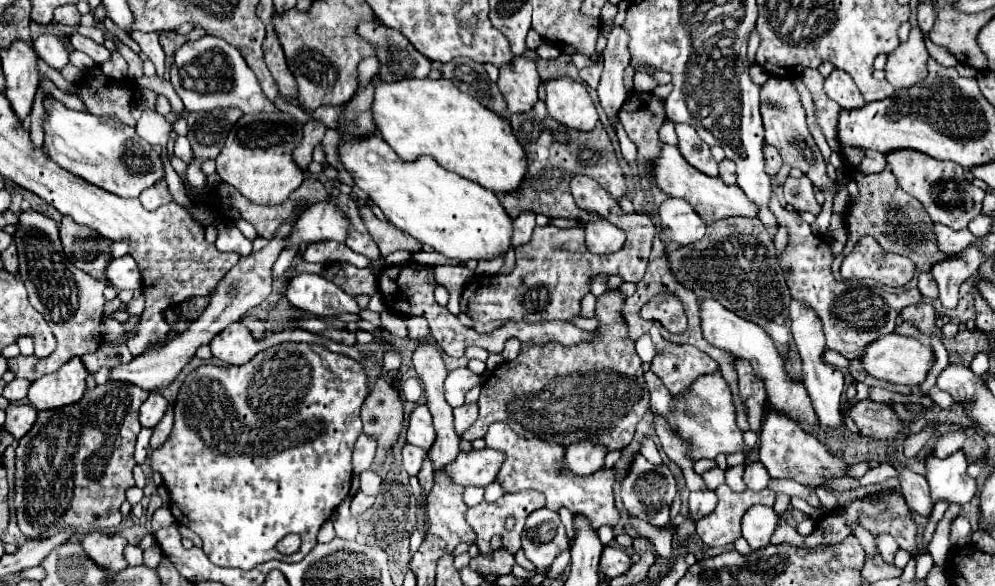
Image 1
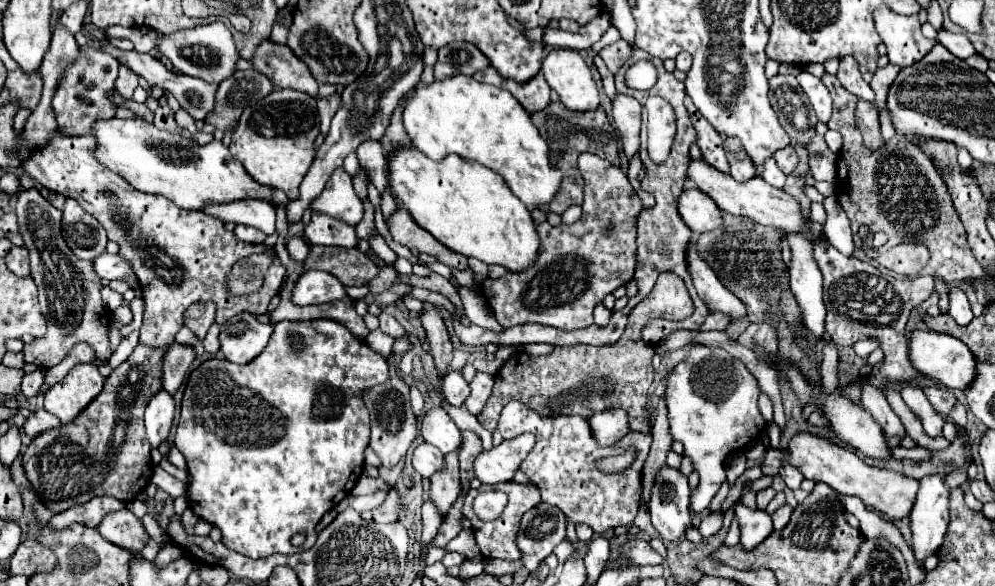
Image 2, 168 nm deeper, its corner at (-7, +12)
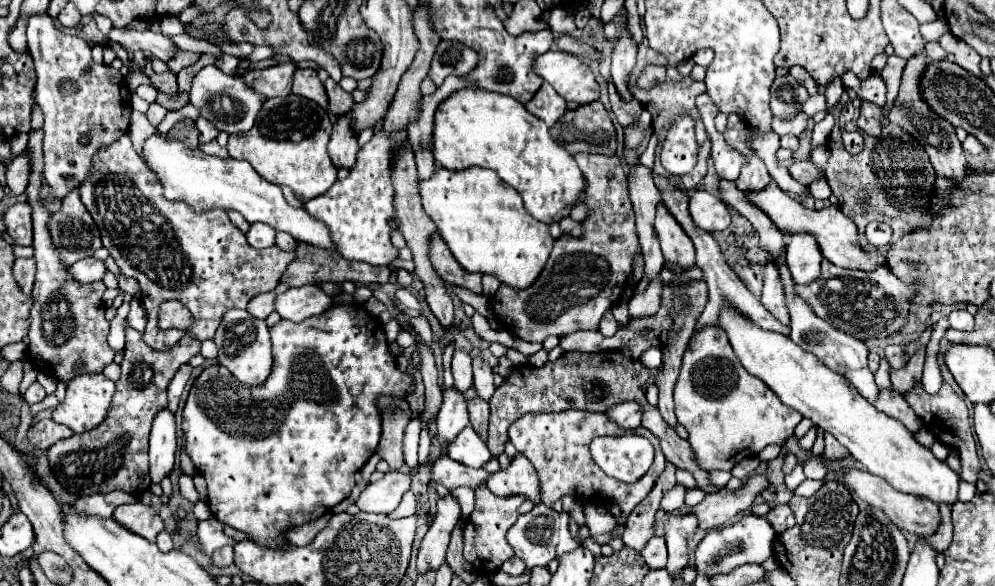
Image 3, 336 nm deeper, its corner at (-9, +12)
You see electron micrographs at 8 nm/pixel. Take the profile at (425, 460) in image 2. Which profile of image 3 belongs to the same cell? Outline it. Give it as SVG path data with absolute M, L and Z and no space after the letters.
M440 455L436 461L430 463L430 477L432 477L434 483L452 491L452 489L462 487L462 485L476 489L478 485L484 483L488 473L484 469L464 467L462 463L448 459L448 455Z

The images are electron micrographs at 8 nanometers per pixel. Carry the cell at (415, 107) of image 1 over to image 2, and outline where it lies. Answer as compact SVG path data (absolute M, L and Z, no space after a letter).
M454 75L432 85L420 83L406 101L404 127L412 145L434 161L456 153L496 171L528 209L550 203L560 189L562 173L548 159L548 143L524 107L504 87L484 85L466 75Z

